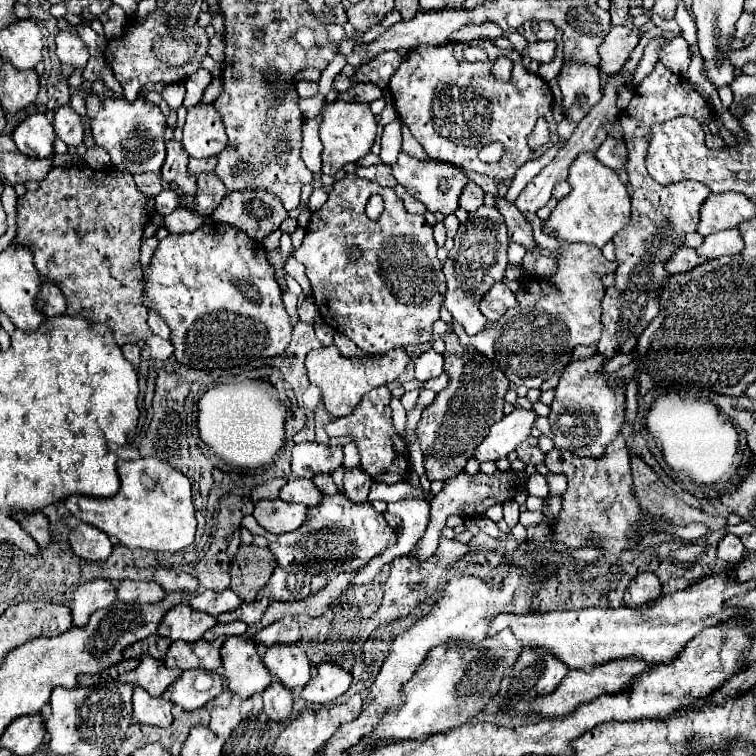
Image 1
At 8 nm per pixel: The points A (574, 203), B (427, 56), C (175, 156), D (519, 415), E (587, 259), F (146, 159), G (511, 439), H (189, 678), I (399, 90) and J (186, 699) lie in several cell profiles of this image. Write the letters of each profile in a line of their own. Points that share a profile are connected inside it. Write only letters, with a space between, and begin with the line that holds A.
A
B I
C
D G
E
F
H J

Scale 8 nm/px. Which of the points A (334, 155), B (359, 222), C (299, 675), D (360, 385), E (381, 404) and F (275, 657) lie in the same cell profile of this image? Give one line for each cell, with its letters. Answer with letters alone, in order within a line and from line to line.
A
B
C F
D
E

